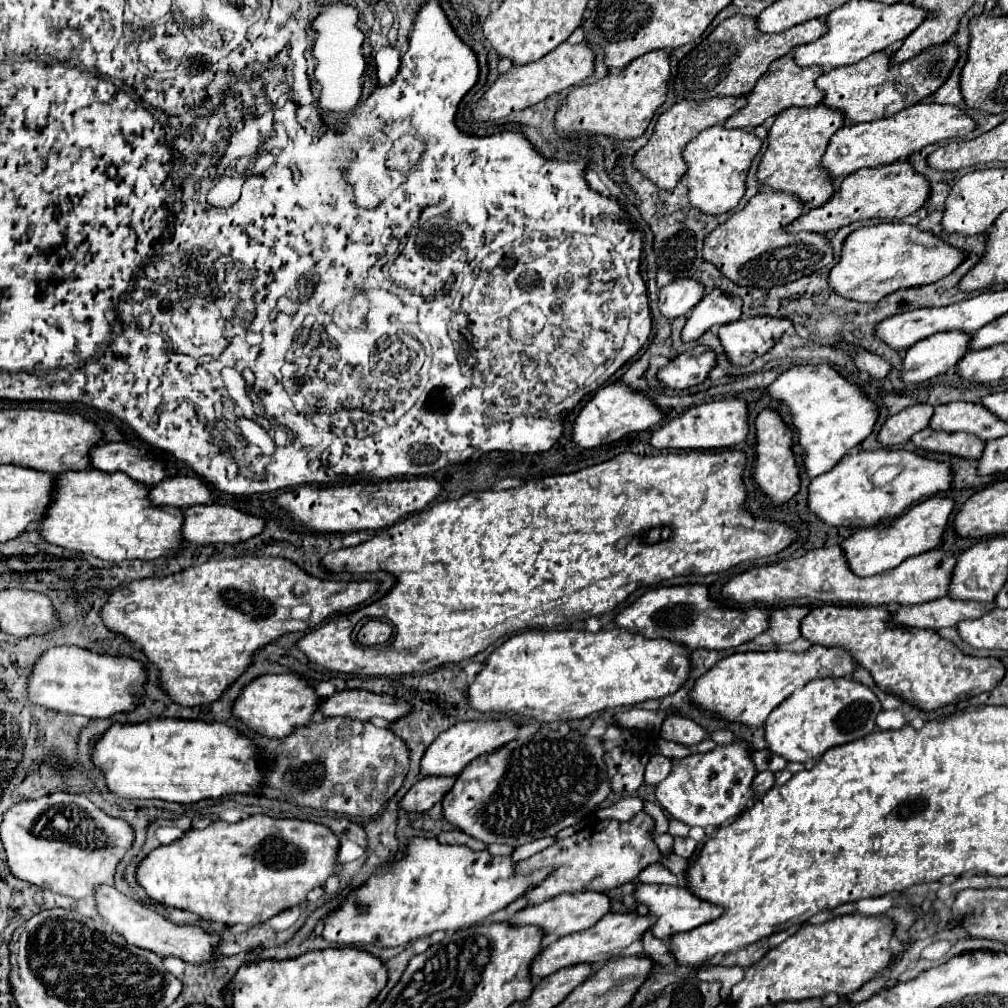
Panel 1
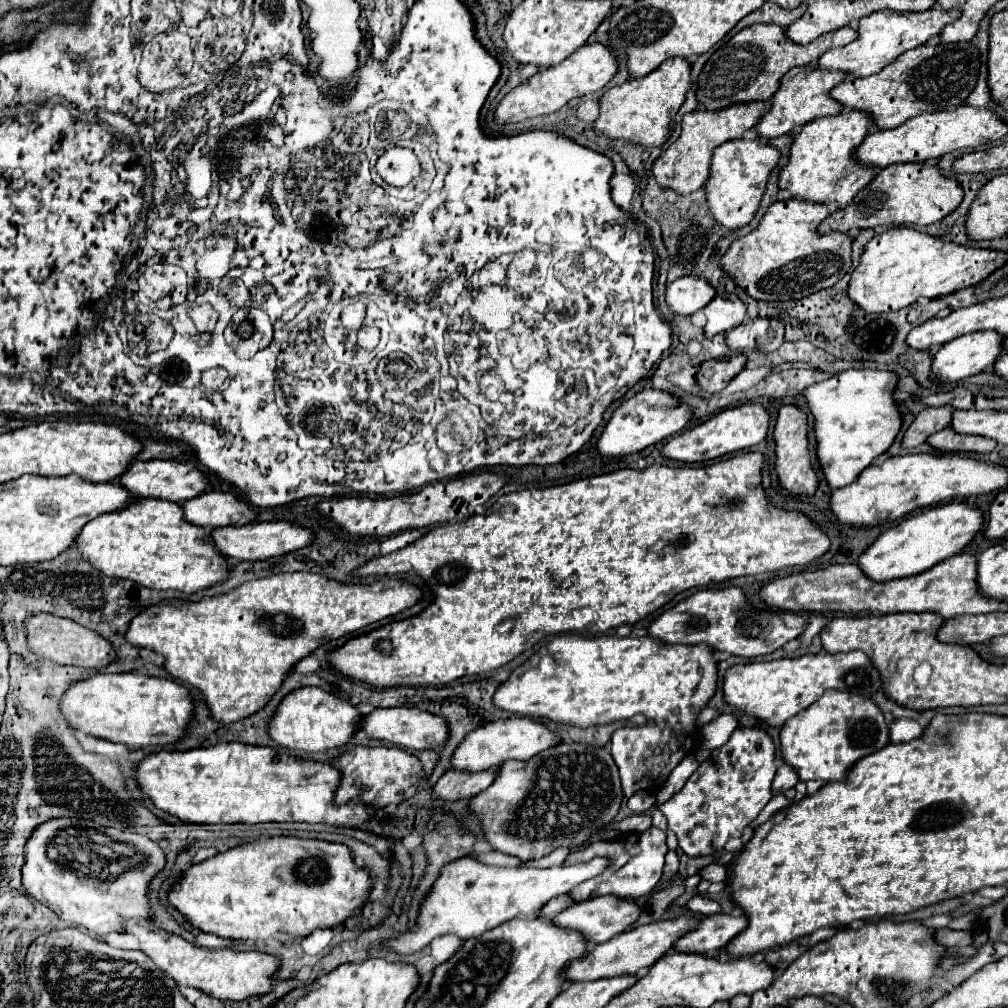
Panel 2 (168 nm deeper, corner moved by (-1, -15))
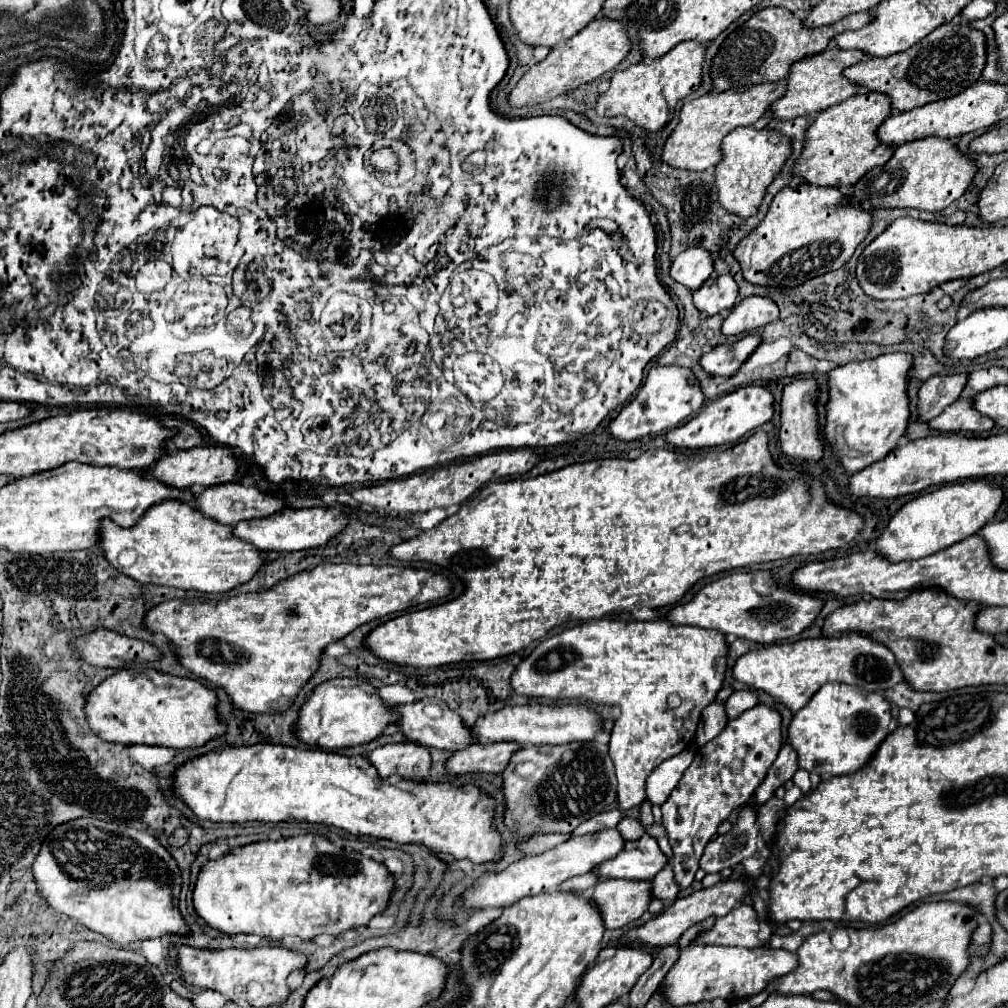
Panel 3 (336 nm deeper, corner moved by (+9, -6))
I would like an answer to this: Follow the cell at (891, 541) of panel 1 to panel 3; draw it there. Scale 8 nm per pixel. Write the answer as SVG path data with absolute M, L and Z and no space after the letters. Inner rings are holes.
M967 481L967 483L953 483L939 487L931 493L911 499L891 517L883 535L873 541L875 553L879 553L891 563L913 561L933 555L977 533L989 519L993 519L1001 501L1003 501L1003 491L983 481Z

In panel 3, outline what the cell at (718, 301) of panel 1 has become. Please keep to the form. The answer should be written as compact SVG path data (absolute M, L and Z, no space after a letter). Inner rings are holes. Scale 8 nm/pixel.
M711 275L701 289L693 293L695 307L705 315L717 315L723 309L733 309L737 301L737 283L731 275Z

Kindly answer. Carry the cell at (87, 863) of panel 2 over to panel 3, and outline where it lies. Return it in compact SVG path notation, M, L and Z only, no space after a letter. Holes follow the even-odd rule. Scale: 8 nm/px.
M89 817L61 823L49 833L47 841L41 843L31 869L37 891L51 909L55 909L57 913L65 913L69 919L79 921L87 929L105 935L113 943L125 947L131 941L161 937L165 933L189 933L189 927L175 907L181 891L181 875L177 863L167 853L167 849L149 833Z

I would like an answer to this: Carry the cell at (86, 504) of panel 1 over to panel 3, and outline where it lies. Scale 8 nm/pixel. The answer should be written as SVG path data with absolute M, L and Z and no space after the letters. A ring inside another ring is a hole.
M167 499L151 505L133 527L119 527L115 521L99 521L99 549L113 567L139 581L205 593L223 593L245 581L269 559L251 543L235 539L231 527L201 515L189 503Z

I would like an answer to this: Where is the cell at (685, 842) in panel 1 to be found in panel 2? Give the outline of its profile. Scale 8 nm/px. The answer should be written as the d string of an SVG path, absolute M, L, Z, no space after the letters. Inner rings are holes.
M711 864L711 866L707 866L707 868L703 868L699 874L703 874L703 878L705 880L711 880L711 882L727 882L727 872L725 872L725 868L723 866L719 866L719 864Z

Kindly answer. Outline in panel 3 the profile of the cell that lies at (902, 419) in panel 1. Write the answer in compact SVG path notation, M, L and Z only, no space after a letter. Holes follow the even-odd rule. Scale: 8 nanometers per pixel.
M955 373L955 375L933 375L927 379L919 389L919 401L917 401L917 413L919 421L929 421L943 413L943 409L957 401L959 393L965 387L967 373Z

